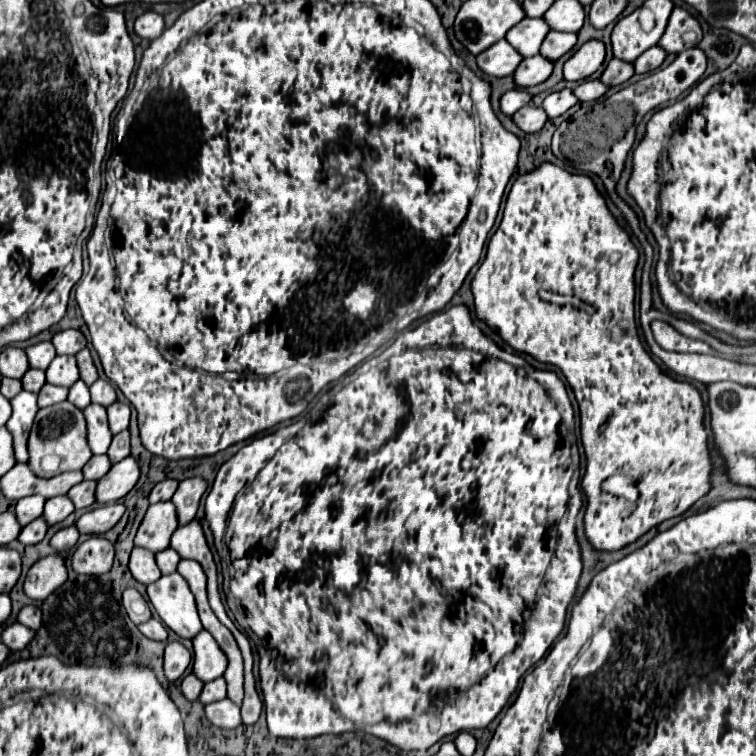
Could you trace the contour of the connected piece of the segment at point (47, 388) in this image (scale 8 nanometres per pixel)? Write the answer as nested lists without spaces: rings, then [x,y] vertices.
[[[44,384],[44,388],[38,392],[38,406],[52,406],[56,402],[64,402],[68,396],[68,388],[62,386],[52,386],[52,384]]]

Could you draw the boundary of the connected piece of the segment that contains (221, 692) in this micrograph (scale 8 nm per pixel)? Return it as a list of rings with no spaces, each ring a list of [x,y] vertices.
[[[216,678],[216,680],[204,684],[202,694],[200,694],[202,704],[210,704],[210,702],[216,702],[222,698],[226,698],[226,680],[224,678]]]

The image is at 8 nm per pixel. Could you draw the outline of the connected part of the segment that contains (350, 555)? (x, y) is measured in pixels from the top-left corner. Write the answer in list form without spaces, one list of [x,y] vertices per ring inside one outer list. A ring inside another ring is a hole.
[[[466,304],[436,312],[420,326],[400,332],[394,344],[404,342],[406,336],[408,350],[396,350],[390,346],[382,354],[390,358],[370,360],[364,368],[356,370],[352,374],[354,378],[336,390],[320,412],[308,414],[308,424],[304,424],[304,428],[300,428],[302,422],[298,420],[272,434],[250,440],[220,466],[212,490],[206,496],[206,520],[214,534],[214,546],[218,552],[230,552],[232,556],[230,592],[246,616],[246,623],[239,625],[252,640],[258,642],[258,654],[261,650],[268,651],[268,654],[262,654],[260,660],[260,686],[264,694],[266,722],[272,736],[314,738],[322,734],[354,732],[364,726],[370,728],[370,734],[408,752],[426,750],[440,738],[460,730],[486,728],[516,692],[524,672],[546,656],[548,648],[564,628],[568,604],[574,600],[578,590],[582,554],[576,538],[576,516],[584,500],[580,472],[572,470],[570,442],[560,434],[560,414],[562,424],[574,424],[574,410],[564,382],[552,370],[540,370],[540,380],[532,380],[524,368],[504,364],[508,362],[508,352],[496,346],[496,342],[474,324]],[[460,348],[464,348],[464,352],[472,352],[472,388],[468,388],[468,380],[464,380],[464,376],[460,376],[460,368],[456,368],[456,352],[460,352]]]

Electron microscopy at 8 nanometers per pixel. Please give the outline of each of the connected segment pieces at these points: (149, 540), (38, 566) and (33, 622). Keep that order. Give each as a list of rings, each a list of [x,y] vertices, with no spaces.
[[[172,502],[152,504],[138,528],[134,544],[144,546],[156,554],[170,546],[170,536],[176,528],[178,528],[178,520],[176,520],[174,504]]]
[[[50,554],[40,558],[29,569],[24,580],[24,592],[32,600],[46,600],[68,578],[64,558],[60,554]]]
[[[24,606],[18,614],[18,622],[32,628],[32,630],[38,630],[40,622],[42,622],[42,612],[36,606]]]

